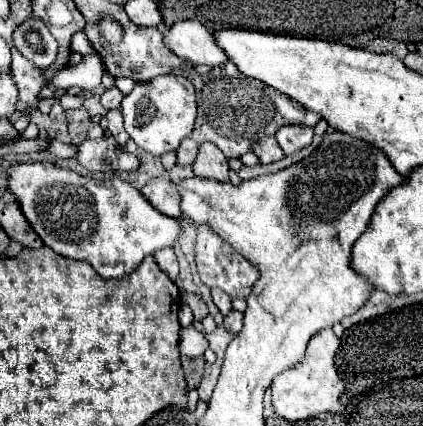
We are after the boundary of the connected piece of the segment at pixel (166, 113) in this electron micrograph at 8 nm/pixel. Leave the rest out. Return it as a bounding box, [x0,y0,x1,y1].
[122,74,196,156]

